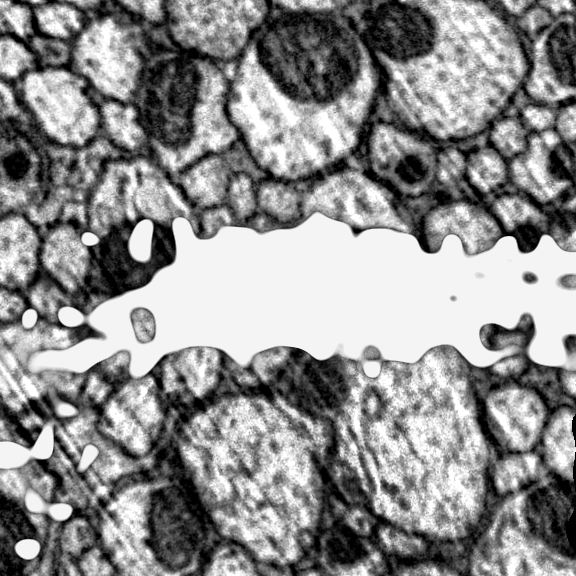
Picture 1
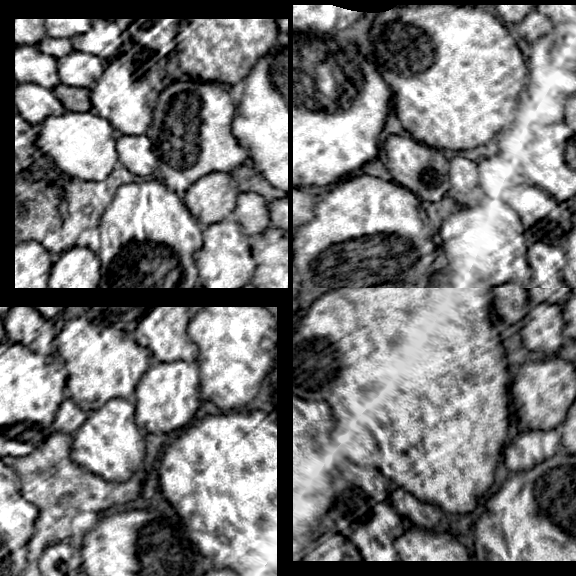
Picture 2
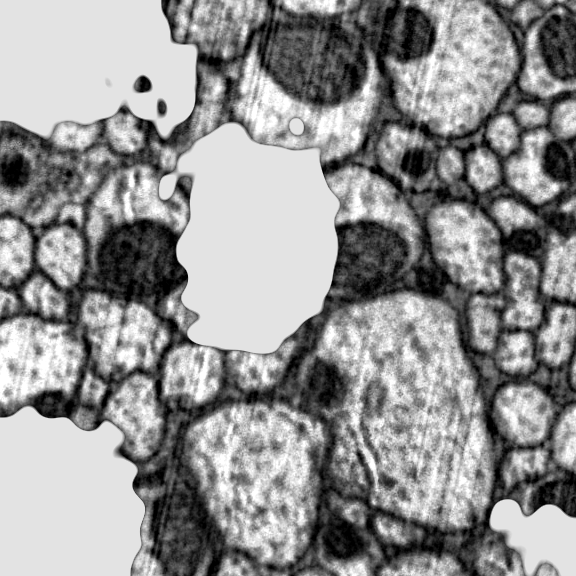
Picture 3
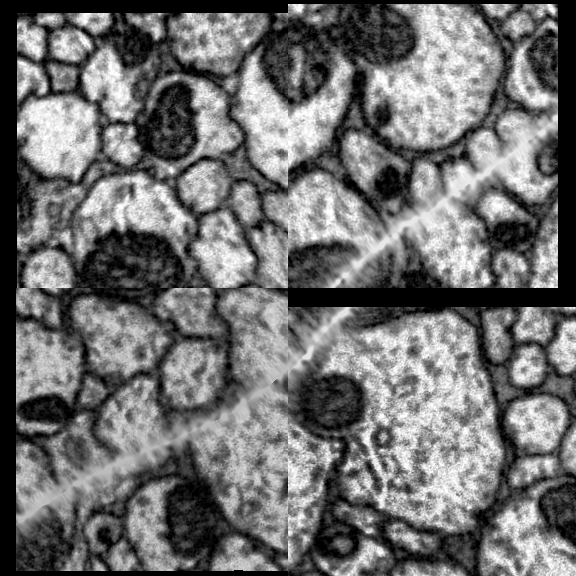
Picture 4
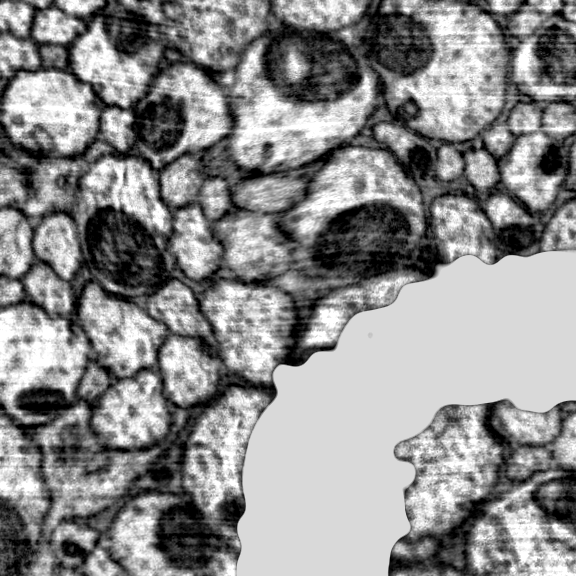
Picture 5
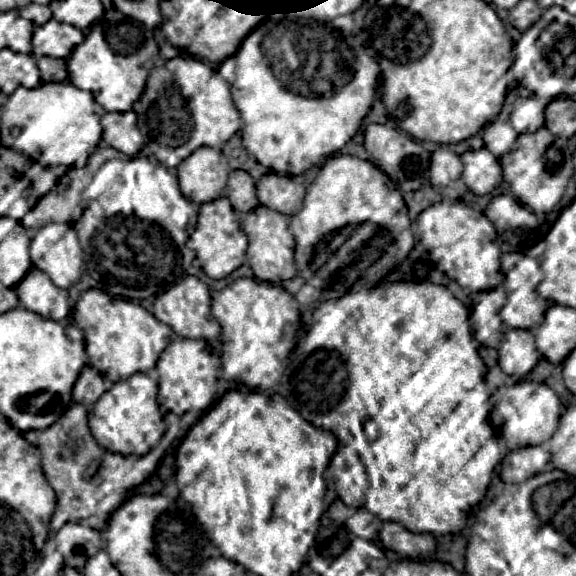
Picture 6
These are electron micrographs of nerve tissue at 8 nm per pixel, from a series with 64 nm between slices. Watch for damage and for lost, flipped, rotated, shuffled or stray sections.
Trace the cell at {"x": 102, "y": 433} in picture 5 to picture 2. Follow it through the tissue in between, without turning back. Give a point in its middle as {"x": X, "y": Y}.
{"x": 108, "y": 445}

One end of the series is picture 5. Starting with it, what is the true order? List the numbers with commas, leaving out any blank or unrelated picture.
5, 6, 4, 2, 1, 3

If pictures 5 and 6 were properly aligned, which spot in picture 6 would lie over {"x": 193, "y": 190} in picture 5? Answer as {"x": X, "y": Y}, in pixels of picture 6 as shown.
{"x": 218, "y": 183}

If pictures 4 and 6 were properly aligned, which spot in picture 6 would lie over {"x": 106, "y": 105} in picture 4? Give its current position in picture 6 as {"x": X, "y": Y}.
{"x": 101, "y": 94}

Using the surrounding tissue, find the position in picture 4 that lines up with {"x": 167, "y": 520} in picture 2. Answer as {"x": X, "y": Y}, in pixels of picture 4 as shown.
{"x": 196, "y": 483}

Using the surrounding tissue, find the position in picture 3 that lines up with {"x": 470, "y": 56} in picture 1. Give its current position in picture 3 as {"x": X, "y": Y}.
{"x": 466, "y": 52}

